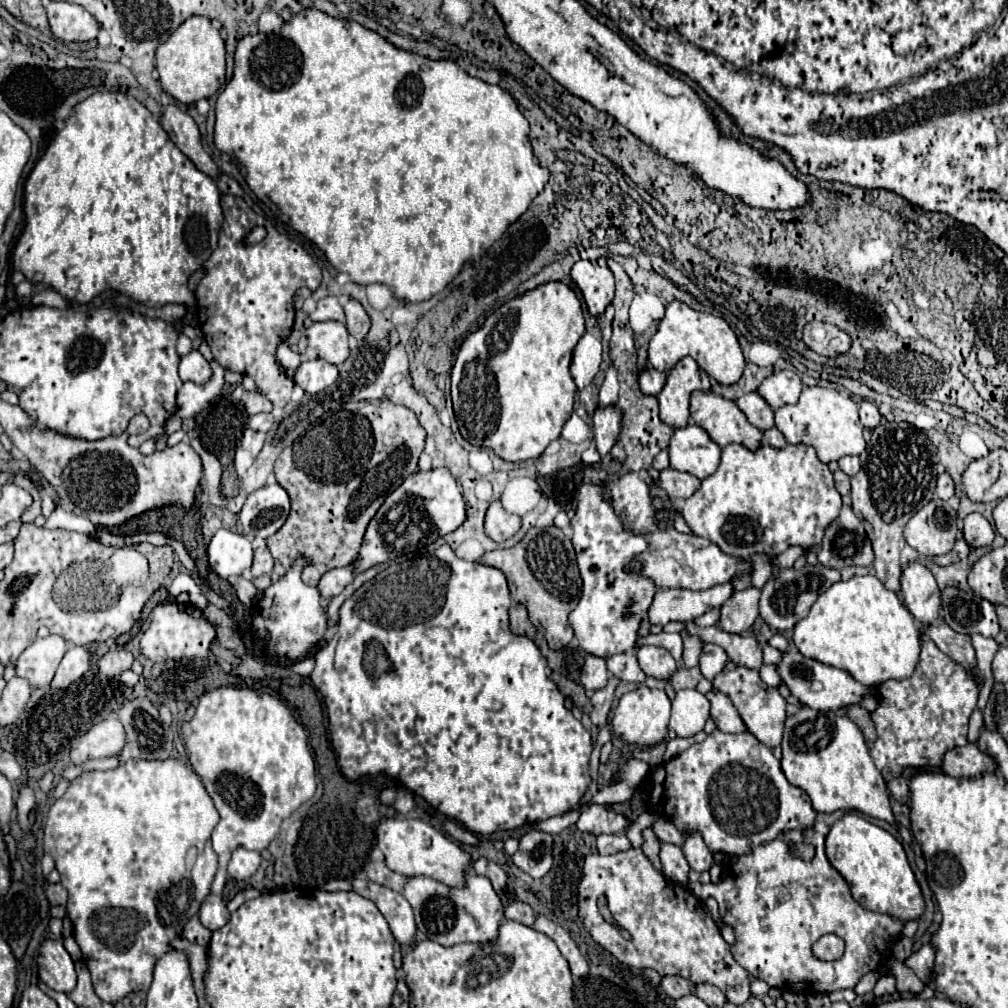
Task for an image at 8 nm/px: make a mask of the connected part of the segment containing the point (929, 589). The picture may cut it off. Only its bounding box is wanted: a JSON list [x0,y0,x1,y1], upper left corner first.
[900,562,940,624]

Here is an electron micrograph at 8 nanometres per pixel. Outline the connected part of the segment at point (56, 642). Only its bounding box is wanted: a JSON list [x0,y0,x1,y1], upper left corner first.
[16,634,66,688]

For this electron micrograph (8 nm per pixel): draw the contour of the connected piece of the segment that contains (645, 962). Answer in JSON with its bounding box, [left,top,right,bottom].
[578,848,750,1004]

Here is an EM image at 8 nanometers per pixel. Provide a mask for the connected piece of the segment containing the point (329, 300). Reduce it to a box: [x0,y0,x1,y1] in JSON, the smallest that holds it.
[310,296,344,322]

